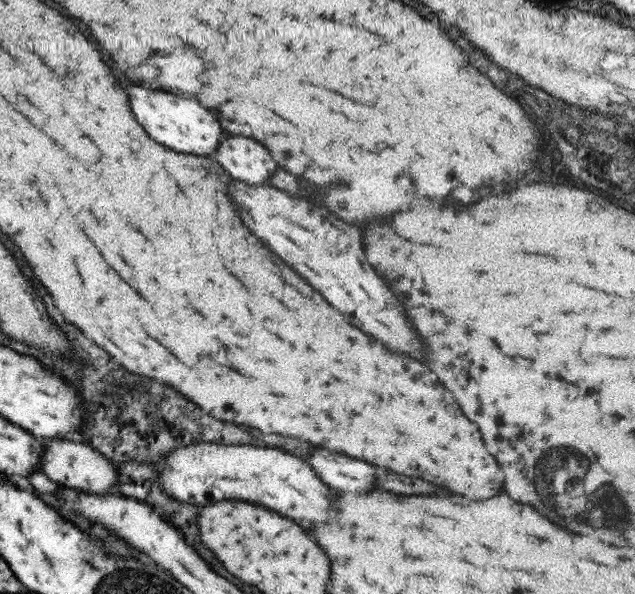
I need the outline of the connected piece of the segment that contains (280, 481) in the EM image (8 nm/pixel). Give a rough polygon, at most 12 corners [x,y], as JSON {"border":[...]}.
{"border":[[195,443],[162,452],[178,503],[248,501],[322,521],[332,493],[298,457]]}

